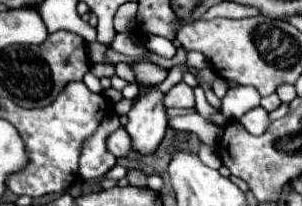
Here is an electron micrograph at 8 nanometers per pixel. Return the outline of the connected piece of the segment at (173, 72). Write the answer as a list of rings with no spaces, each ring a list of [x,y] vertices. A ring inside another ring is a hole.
[[[181,64],[175,66],[169,70],[168,76],[166,79],[159,85],[157,85],[157,89],[166,94],[173,85],[176,85],[180,81],[182,81],[183,75],[187,72],[187,65]]]

